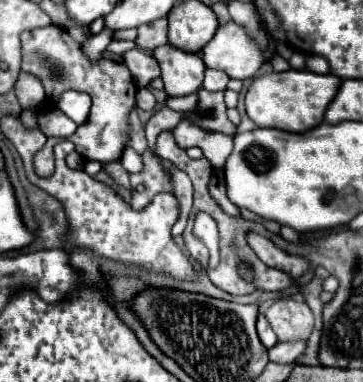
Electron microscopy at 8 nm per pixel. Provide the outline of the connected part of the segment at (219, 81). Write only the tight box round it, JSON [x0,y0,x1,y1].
[203,69,229,91]

